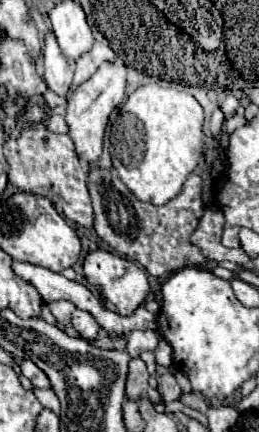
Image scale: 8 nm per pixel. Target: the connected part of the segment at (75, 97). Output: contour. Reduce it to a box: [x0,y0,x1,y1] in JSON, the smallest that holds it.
[67,58,127,162]

